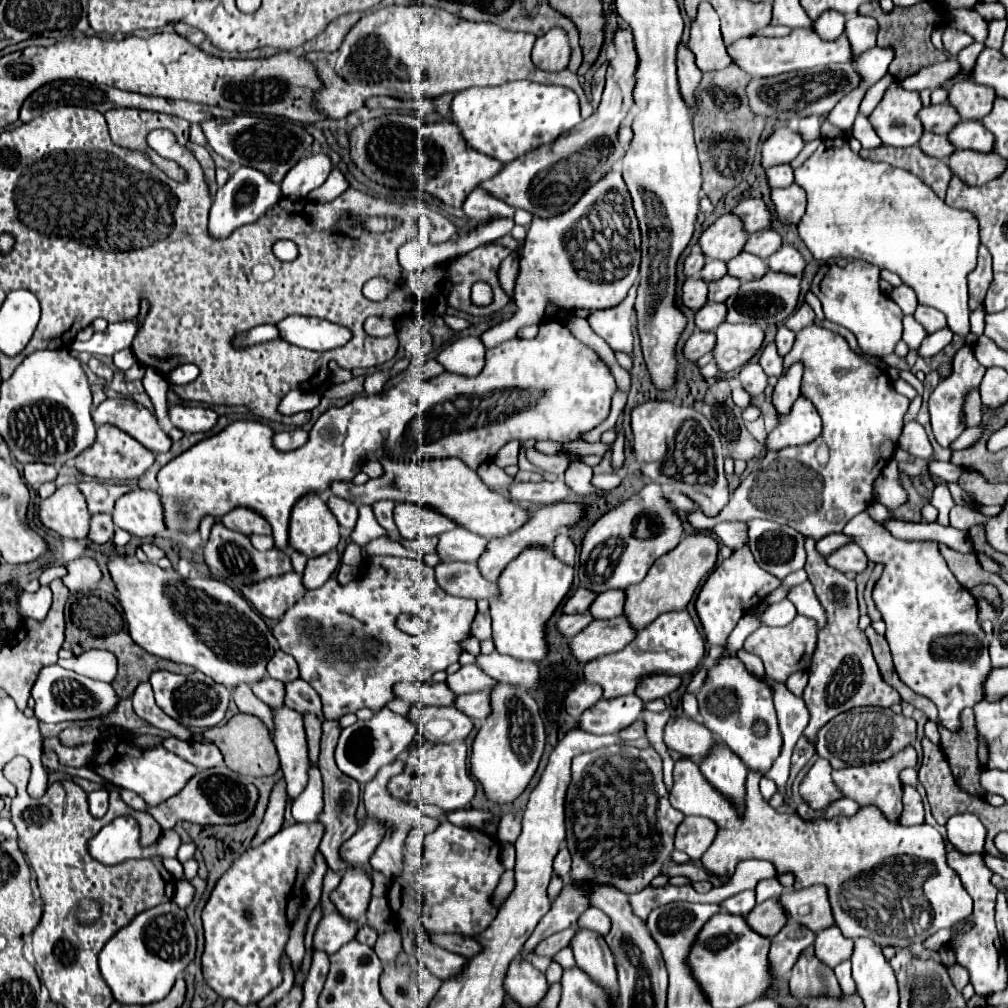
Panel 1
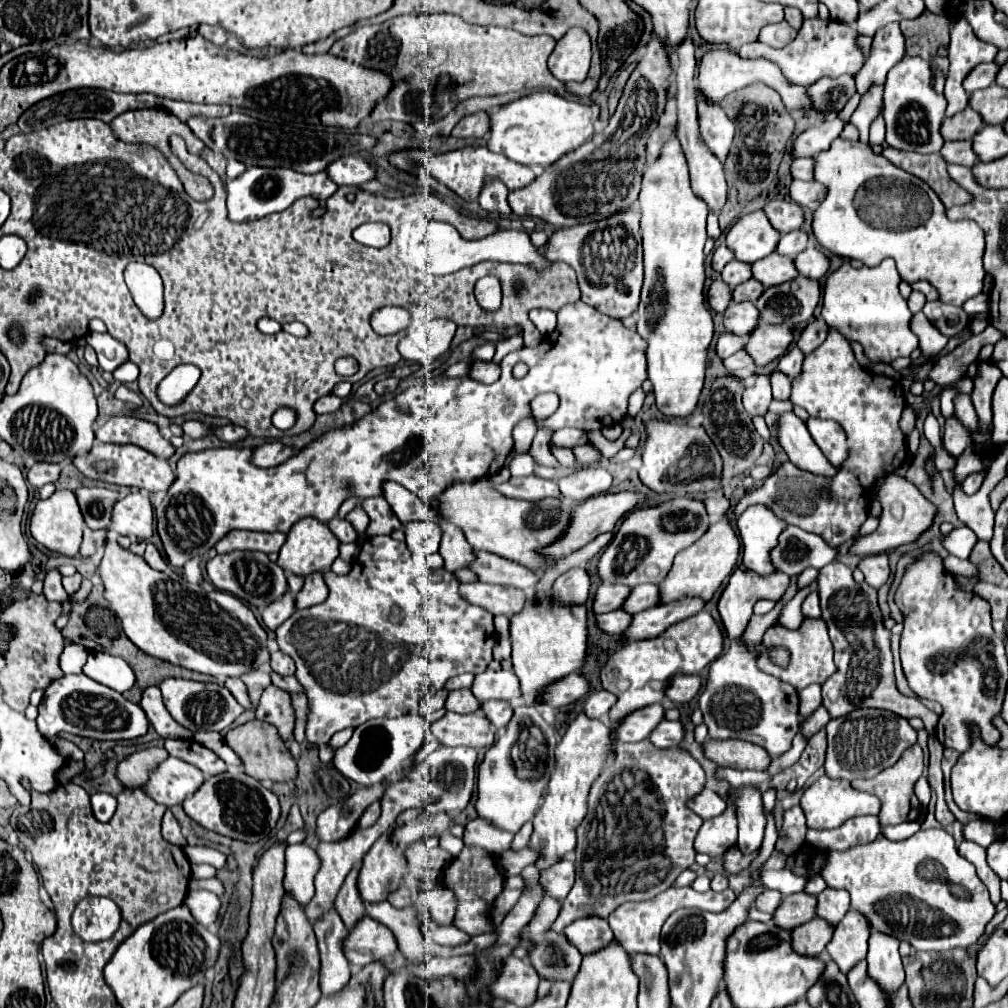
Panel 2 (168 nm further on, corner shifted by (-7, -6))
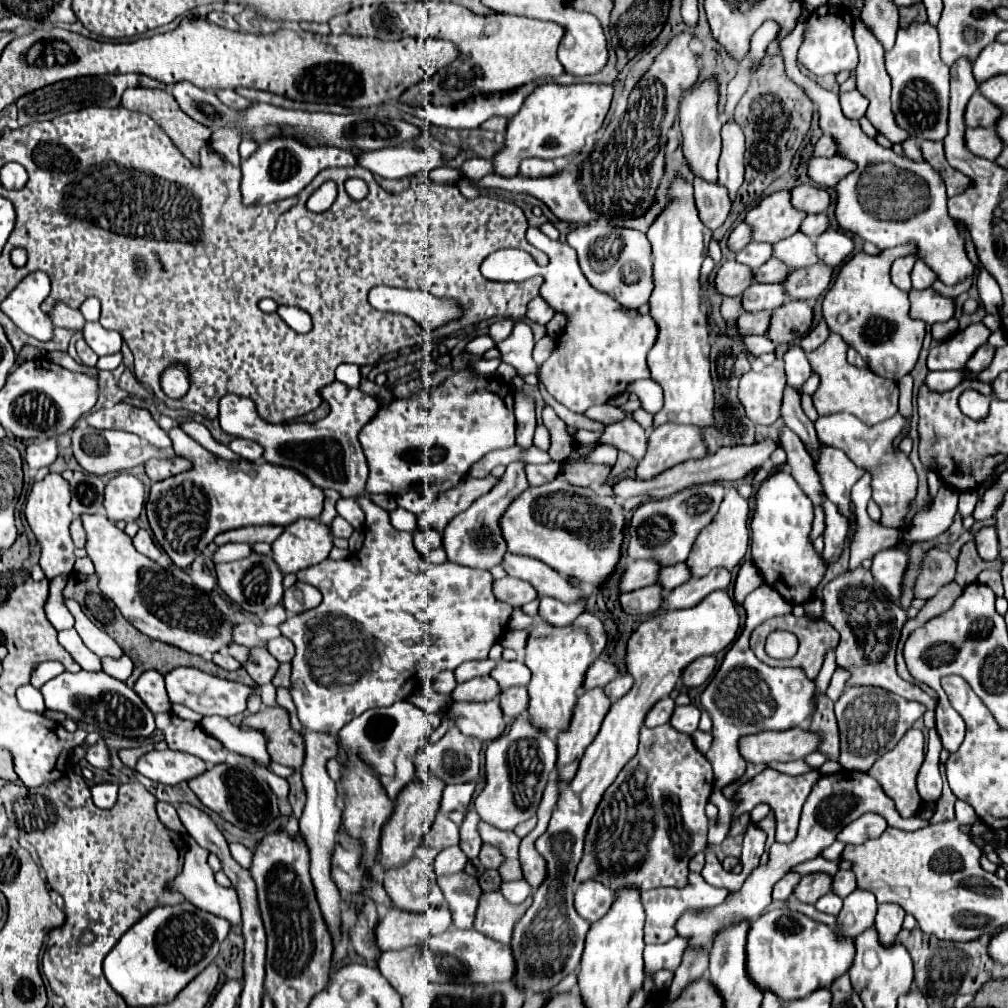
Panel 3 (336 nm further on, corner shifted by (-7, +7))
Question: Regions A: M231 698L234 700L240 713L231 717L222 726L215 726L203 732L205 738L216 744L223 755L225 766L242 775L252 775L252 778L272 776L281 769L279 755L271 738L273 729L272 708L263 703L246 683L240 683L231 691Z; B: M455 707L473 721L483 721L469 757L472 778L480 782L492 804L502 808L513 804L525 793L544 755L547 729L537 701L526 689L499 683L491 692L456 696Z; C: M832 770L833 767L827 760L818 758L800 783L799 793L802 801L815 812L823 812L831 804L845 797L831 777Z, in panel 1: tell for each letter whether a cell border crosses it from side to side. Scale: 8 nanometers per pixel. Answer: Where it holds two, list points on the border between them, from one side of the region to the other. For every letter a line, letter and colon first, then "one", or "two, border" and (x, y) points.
A: two, border (240, 712), (243, 711), (257, 716), (270, 730)
B: two, border (491, 692), (491, 712), (483, 721)
C: one

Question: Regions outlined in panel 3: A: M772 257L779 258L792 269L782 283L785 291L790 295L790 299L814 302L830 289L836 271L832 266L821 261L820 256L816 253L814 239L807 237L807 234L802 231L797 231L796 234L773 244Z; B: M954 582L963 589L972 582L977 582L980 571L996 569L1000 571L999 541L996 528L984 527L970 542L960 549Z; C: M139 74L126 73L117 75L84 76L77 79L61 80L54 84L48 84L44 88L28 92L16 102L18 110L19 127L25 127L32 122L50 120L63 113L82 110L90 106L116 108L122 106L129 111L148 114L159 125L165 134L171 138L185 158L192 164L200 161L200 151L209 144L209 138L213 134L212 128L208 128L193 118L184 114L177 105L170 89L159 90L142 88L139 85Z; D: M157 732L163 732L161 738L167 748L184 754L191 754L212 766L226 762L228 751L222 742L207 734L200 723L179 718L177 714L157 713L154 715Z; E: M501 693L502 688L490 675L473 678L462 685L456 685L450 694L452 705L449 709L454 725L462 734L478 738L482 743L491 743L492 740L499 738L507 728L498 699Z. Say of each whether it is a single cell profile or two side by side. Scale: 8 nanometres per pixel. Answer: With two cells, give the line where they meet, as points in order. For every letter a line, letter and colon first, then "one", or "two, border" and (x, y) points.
A: two, border (820, 261), (806, 265), (792, 269)
B: two, border (974, 539), (977, 553), (984, 560), (998, 559)
C: two, border (139, 86), (129, 87), (121, 95), (119, 101), (121, 105)
D: one
E: two, border (497, 699), (474, 701), (452, 701)

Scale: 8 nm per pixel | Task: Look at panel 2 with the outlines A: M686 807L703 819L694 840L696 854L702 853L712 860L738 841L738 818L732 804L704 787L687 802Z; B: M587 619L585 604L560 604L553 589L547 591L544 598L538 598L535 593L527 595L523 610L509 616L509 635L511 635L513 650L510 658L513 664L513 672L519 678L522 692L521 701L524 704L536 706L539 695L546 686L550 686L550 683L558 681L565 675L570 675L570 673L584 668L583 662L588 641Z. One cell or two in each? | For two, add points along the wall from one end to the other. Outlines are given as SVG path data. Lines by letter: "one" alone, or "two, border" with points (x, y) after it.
A: two, border (727, 804), (722, 813), (703, 820)
B: one

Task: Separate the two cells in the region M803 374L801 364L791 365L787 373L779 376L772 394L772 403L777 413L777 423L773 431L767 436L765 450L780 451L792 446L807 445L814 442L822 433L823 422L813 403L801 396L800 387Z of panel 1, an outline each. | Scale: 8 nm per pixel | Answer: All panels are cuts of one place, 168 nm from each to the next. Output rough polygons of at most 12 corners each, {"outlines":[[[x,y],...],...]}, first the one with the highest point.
{"outlines":[[[791,365],[772,394],[777,416],[788,416],[800,393],[803,366]],[[799,396],[788,416],[777,416],[765,450],[814,442],[823,422]]]}

